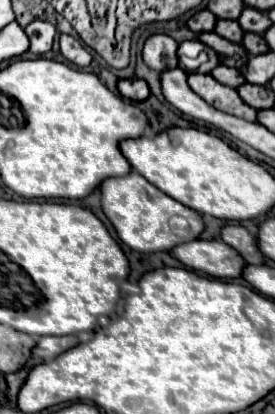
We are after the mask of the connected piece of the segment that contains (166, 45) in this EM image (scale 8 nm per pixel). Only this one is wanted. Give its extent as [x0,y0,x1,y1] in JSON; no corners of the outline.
[142,34,178,72]

